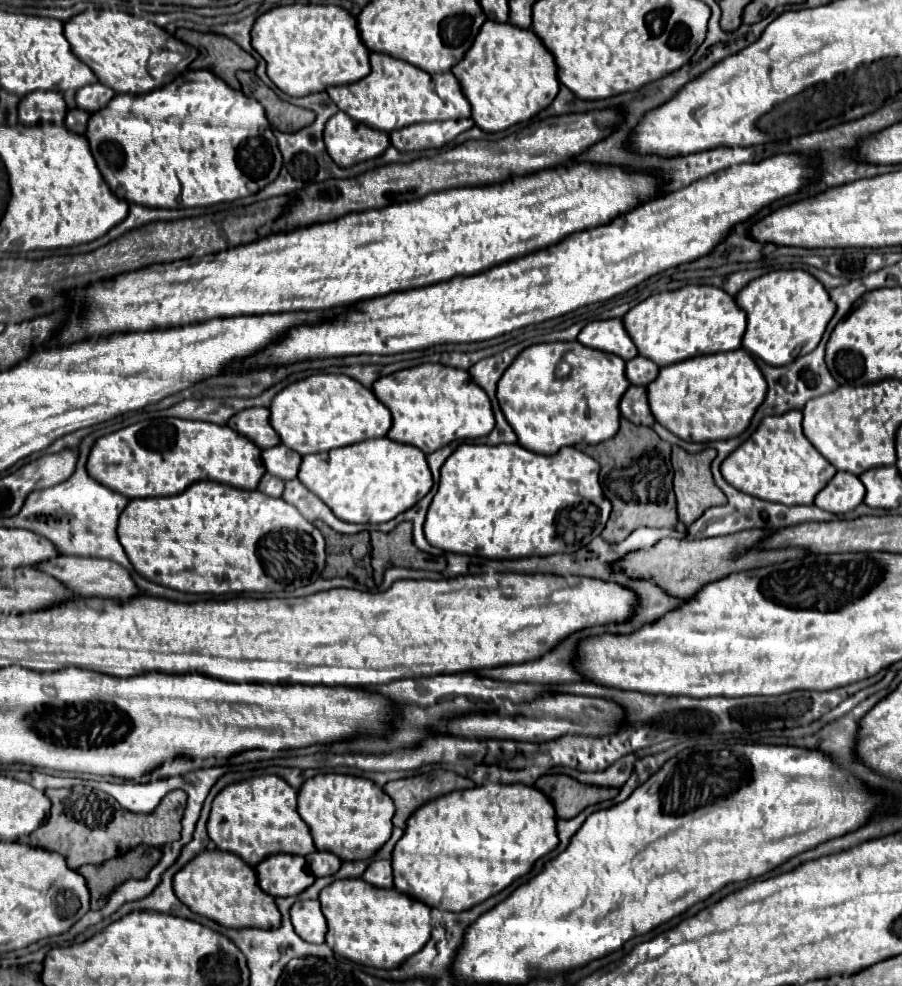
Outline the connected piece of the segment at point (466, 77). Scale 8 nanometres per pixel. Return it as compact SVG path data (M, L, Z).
M484 22L472 50L452 68L472 106L472 120L484 132L502 132L548 108L560 90L554 58L532 30Z

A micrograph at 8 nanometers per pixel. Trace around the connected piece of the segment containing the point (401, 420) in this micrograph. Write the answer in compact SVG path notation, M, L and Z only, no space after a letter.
M420 364L378 378L372 390L376 398L392 412L392 428L388 438L402 444L412 444L424 454L432 454L452 440L488 436L494 428L494 412L488 396L464 370L442 364Z

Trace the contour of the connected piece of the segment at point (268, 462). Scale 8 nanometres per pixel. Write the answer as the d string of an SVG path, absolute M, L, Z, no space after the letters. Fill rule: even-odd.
M284 444L274 446L270 450L262 450L262 458L266 470L282 480L294 480L302 462L302 456L294 450L288 450Z

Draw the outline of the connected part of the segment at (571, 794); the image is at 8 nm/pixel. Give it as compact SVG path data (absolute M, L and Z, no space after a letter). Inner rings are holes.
M546 774L546 776L540 776L534 786L538 790L544 790L548 794L550 802L554 804L556 818L560 818L560 820L574 818L586 806L604 802L604 800L612 800L618 794L616 788L586 786L586 784L576 782L570 776L562 776L562 774Z

